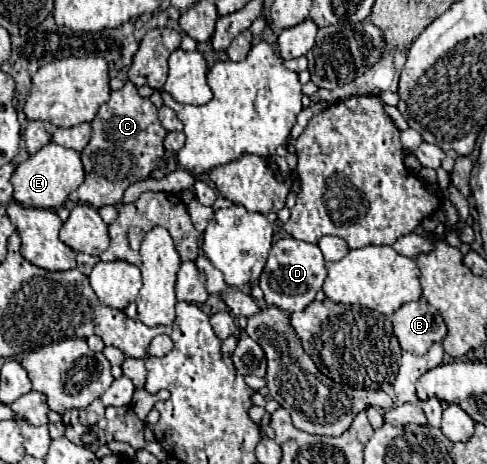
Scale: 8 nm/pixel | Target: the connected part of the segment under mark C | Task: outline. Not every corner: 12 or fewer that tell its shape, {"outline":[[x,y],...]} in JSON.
{"outline":[[128,80],[92,120],[86,180],[94,208],[166,166],[156,106]]}

